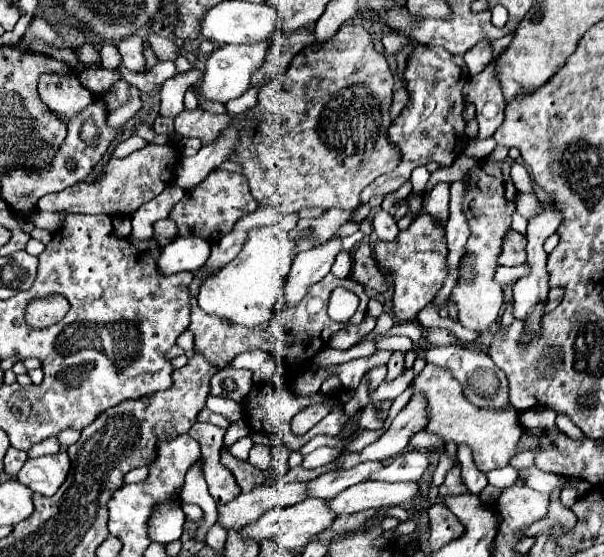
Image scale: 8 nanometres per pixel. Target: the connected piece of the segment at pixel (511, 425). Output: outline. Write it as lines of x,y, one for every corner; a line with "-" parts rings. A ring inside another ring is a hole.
431,363
415,379
413,391
425,393
429,397
429,411
433,413
433,417
429,419
427,431
441,435
447,443
455,441
457,445
461,443
469,445
473,451
473,461
477,469
483,473
509,465
509,459
515,455
517,441
523,433
523,427
519,423
519,413
511,405
507,409
489,409
473,405
465,397
461,383
447,369
435,367

